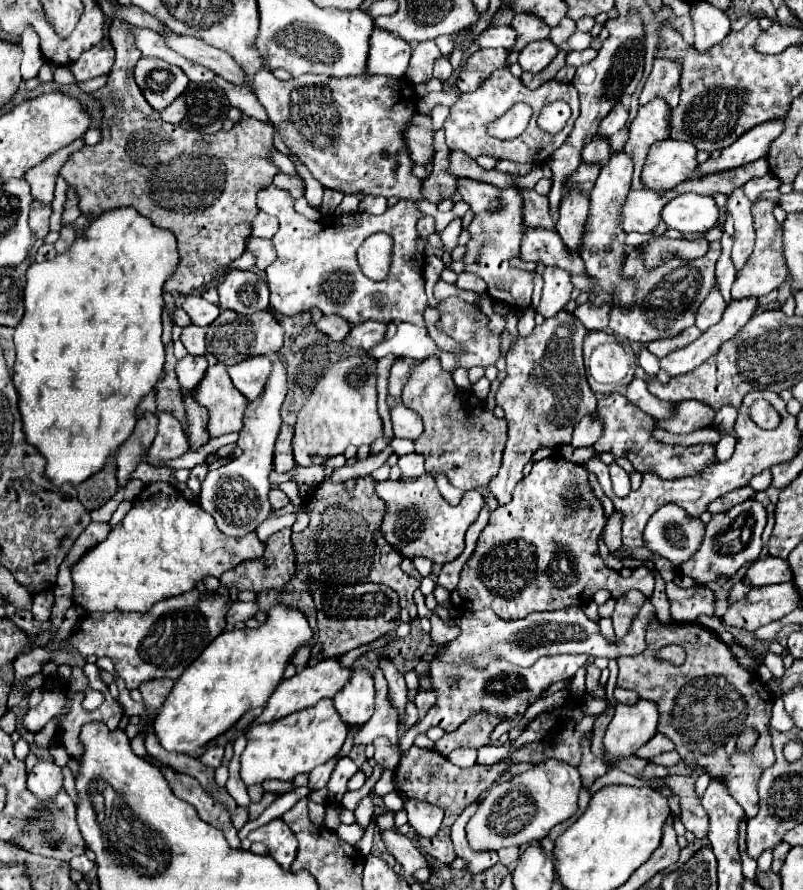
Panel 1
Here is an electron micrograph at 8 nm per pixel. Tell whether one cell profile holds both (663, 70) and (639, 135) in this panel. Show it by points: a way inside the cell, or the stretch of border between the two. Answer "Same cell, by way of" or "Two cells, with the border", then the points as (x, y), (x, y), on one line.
Two cells, with the border (640, 105), (648, 104), (648, 102), (661, 98), (663, 101), (666, 101), (666, 104), (670, 106), (671, 109)

